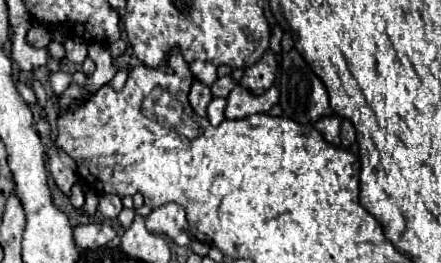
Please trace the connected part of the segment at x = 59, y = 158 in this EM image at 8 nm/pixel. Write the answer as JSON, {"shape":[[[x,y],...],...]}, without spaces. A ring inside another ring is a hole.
{"shape":[[[51,147],[51,149],[47,151],[47,155],[49,155],[47,169],[49,169],[49,173],[51,173],[53,181],[55,181],[55,187],[57,187],[65,197],[69,197],[69,195],[71,195],[71,187],[73,187],[75,181],[79,179],[79,177],[77,177],[77,165],[75,165],[75,161],[73,161],[69,155],[65,155],[63,151],[57,151],[55,147]]]}

